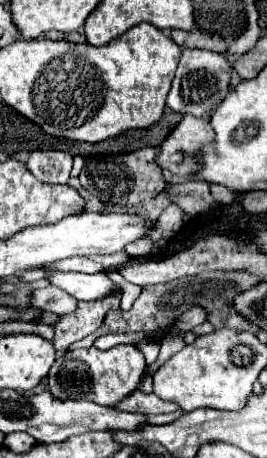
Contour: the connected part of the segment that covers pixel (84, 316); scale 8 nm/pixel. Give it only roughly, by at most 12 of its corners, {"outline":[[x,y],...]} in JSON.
{"outline":[[123,290],[101,300],[79,302],[59,316],[55,350],[93,334],[109,310],[117,310]]}

